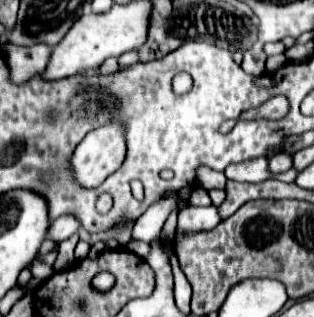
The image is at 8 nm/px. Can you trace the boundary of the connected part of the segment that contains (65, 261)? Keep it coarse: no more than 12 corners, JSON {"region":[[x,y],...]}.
{"region":[[77,234],[59,244],[55,270],[63,270],[75,261]]}

